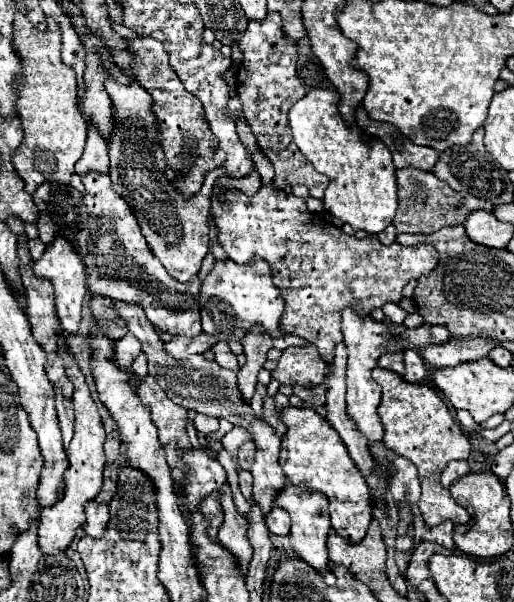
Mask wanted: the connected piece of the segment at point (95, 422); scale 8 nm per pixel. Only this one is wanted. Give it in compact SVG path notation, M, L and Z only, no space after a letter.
M62 336L60 342L60 356L66 360L66 374L74 384L74 394L72 394L72 402L74 402L74 410L76 410L76 424L74 424L74 438L70 442L70 446L66 448L68 452L68 460L70 460L70 468L66 470L66 492L64 498L60 502L56 502L50 508L42 508L40 512L40 526L38 526L38 546L42 548L44 554L56 554L56 552L66 552L66 548L70 546L72 538L76 536L76 530L86 522L84 516L84 504L92 498L98 496L100 488L102 488L102 470L104 470L104 440L106 440L106 432L104 426L100 422L100 414L98 408L90 396L90 390L86 386L84 374L80 372L80 366L74 362L74 354L70 350L66 350L66 338Z

